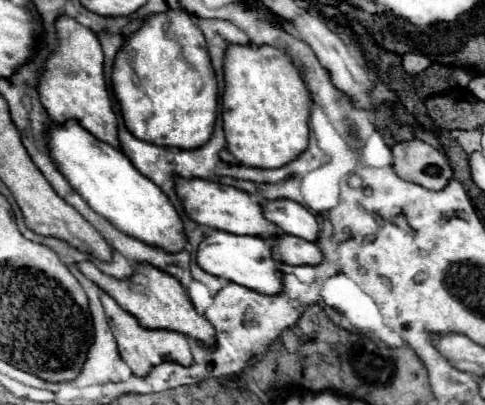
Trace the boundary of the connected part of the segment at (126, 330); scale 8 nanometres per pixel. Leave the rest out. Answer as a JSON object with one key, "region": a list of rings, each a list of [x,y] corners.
{"region":[[[106,292],[100,294],[100,300],[102,300],[104,312],[108,316],[110,328],[114,332],[114,338],[118,342],[118,352],[120,352],[122,360],[128,364],[128,368],[132,370],[132,374],[146,376],[152,366],[156,366],[164,360],[174,360],[182,366],[192,364],[192,352],[190,352],[190,346],[188,346],[188,340],[186,340],[184,334],[174,332],[174,330],[148,330],[148,328],[140,326],[140,322],[130,312],[122,310],[118,306],[118,302],[112,296],[108,296]]]}

